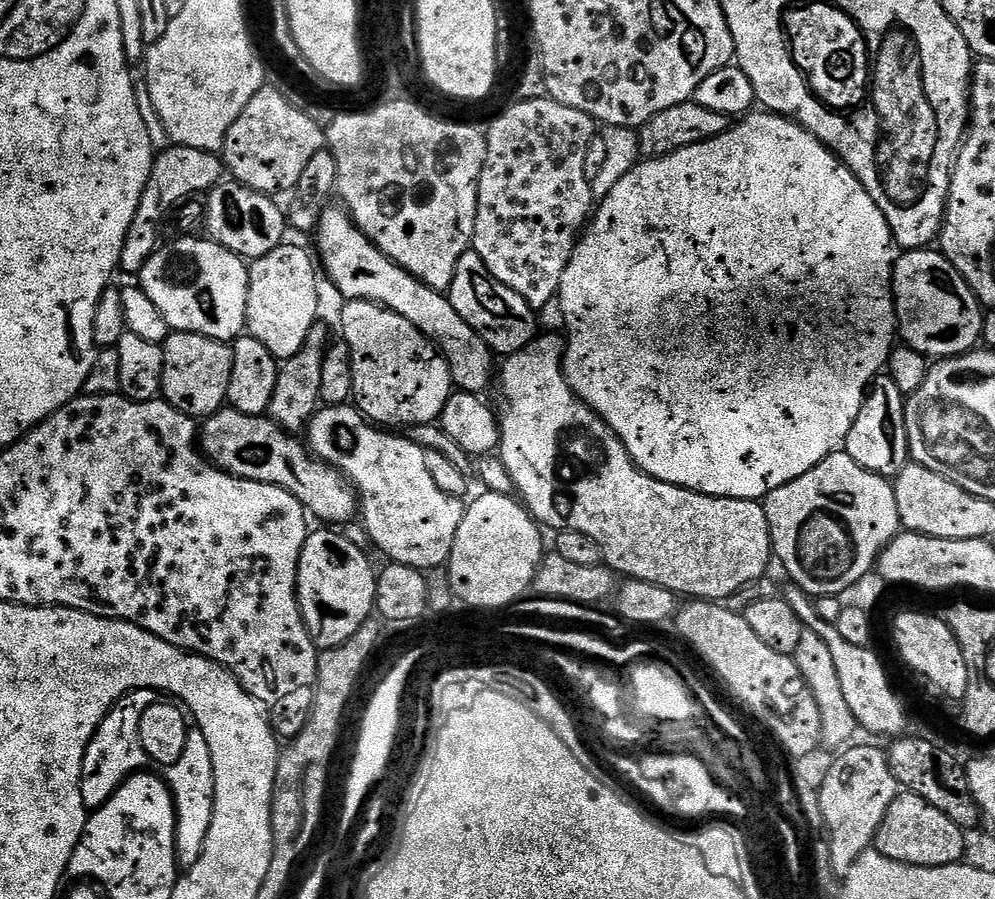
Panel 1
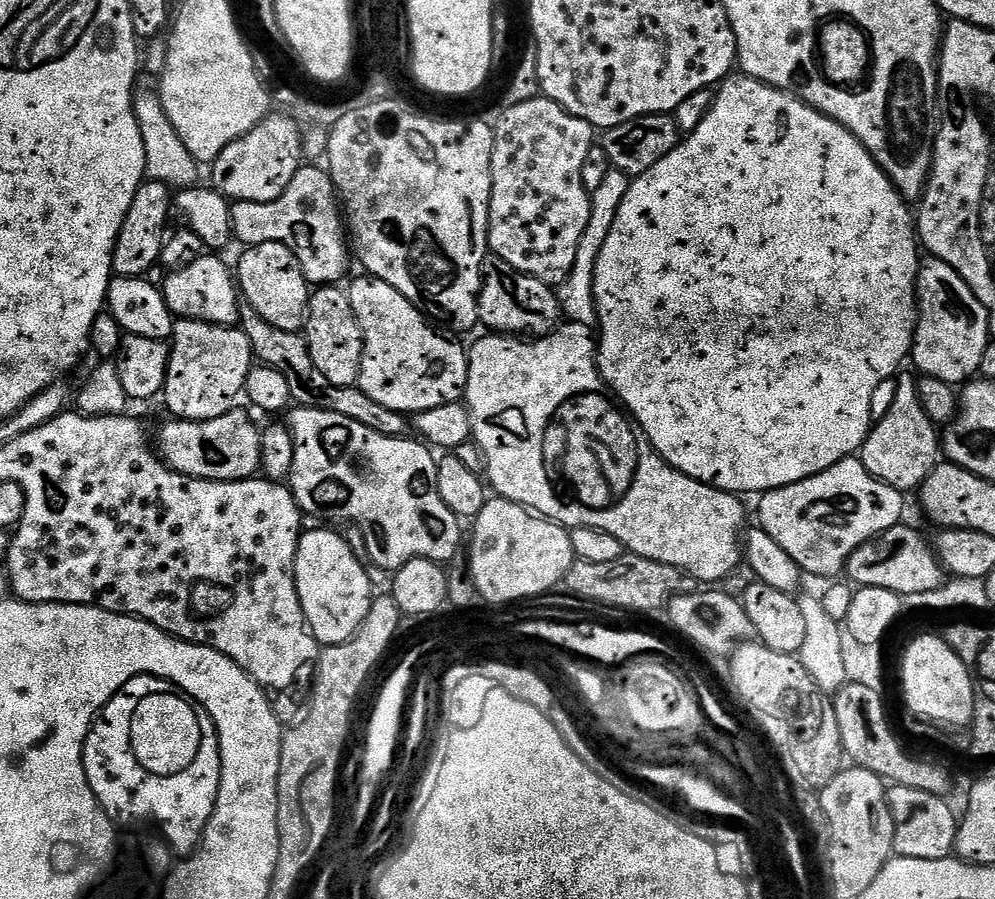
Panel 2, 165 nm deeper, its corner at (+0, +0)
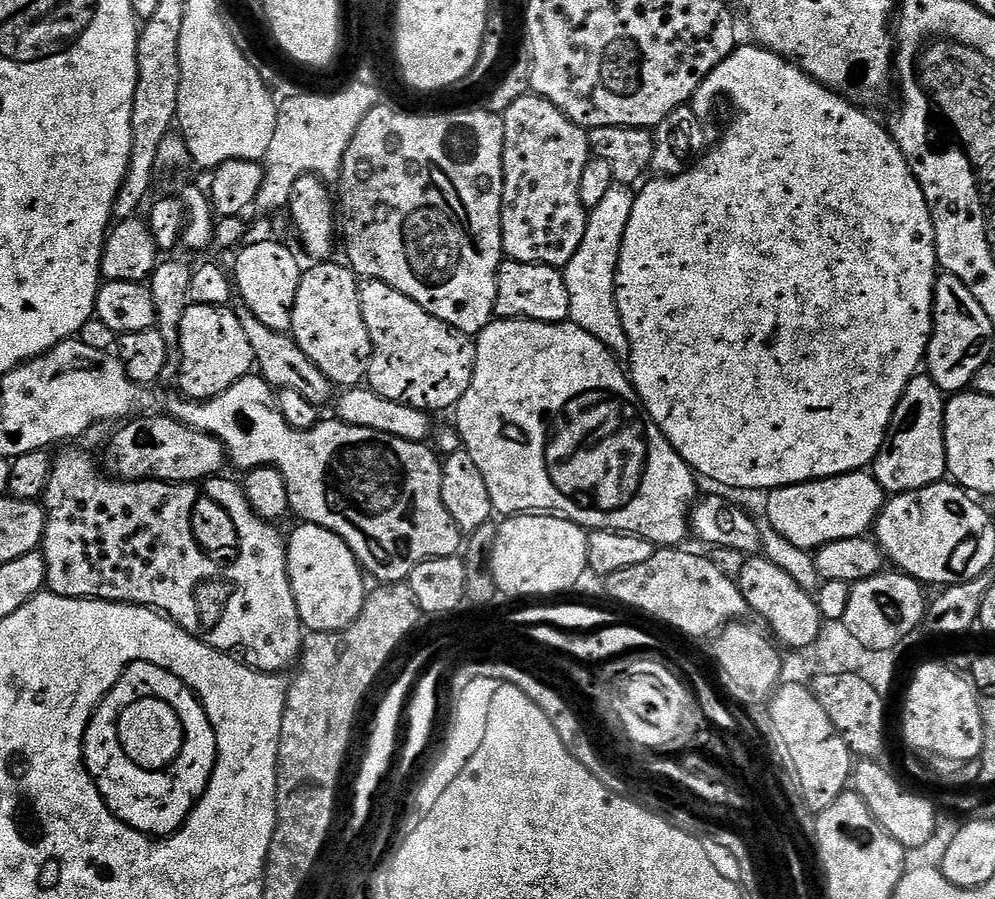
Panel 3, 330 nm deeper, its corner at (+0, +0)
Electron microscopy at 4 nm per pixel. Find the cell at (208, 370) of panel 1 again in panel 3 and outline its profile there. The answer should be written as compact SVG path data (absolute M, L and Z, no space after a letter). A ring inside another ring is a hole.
M189 303L181 320L181 358L178 367L180 367L180 388L184 391L181 393L189 400L212 400L218 394L230 390L234 382L238 382L253 371L254 361L250 341L246 339L246 330L242 330L242 322L238 322L231 307L219 308Z

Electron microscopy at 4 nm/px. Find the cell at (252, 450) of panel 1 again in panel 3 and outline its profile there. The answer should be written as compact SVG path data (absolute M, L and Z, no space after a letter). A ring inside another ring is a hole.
M144 414L132 418L121 430L113 431L112 440L103 449L102 468L107 475L121 480L167 480L203 482L215 477L226 465L224 444L210 434L188 428L167 414Z

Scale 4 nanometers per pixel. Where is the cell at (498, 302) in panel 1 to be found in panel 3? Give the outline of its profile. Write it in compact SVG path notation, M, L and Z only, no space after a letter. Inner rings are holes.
M504 259L496 275L496 316L505 320L537 320L562 324L570 314L570 294L566 294L566 282L561 269L545 264L527 264L517 260Z

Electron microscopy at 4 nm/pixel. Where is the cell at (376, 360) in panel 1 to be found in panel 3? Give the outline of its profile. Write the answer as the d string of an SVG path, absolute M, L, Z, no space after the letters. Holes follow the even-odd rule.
M381 280L359 281L362 318L366 318L366 330L370 330L372 339L372 361L368 367L367 383L372 391L382 398L402 402L411 408L417 408L429 414L455 409L456 404L466 394L470 378L474 374L476 361L476 342L471 336L450 327L446 322L434 318L418 302L406 298L394 286L386 286Z

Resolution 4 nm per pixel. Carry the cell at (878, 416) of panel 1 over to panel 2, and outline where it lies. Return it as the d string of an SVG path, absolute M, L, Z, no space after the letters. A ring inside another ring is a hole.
M899 377L900 385L896 388L896 397L884 417L875 421L868 434L868 440L858 453L858 459L866 466L866 470L874 479L883 484L894 486L899 492L911 493L919 489L941 459L942 440L936 432L937 425L926 414L924 403L920 400L917 377Z

